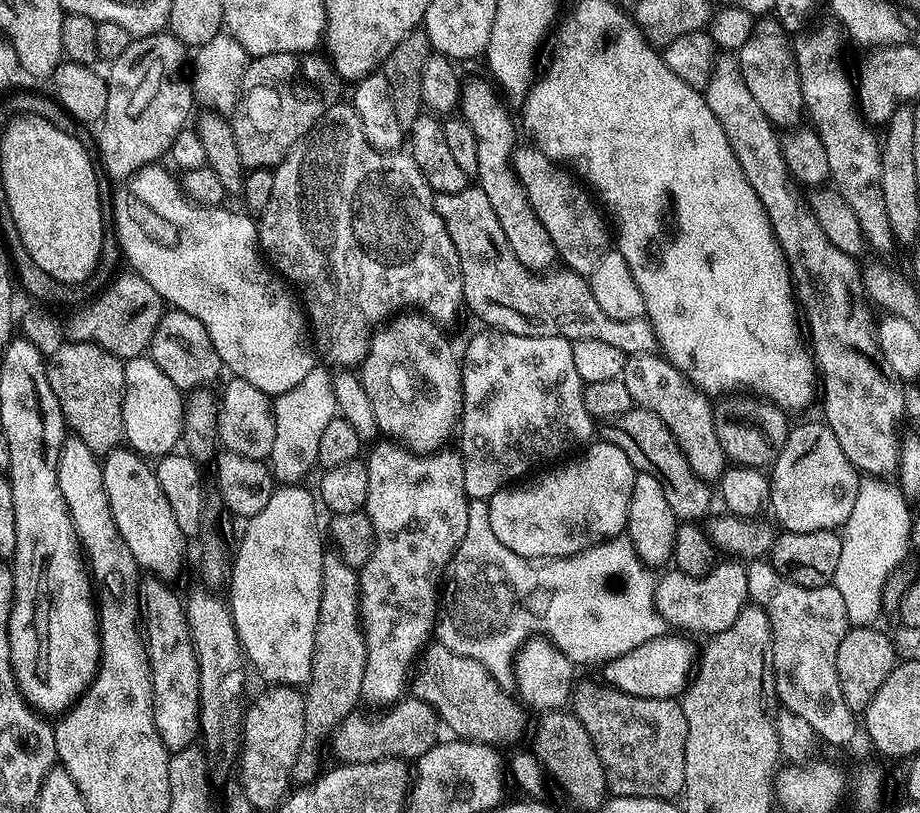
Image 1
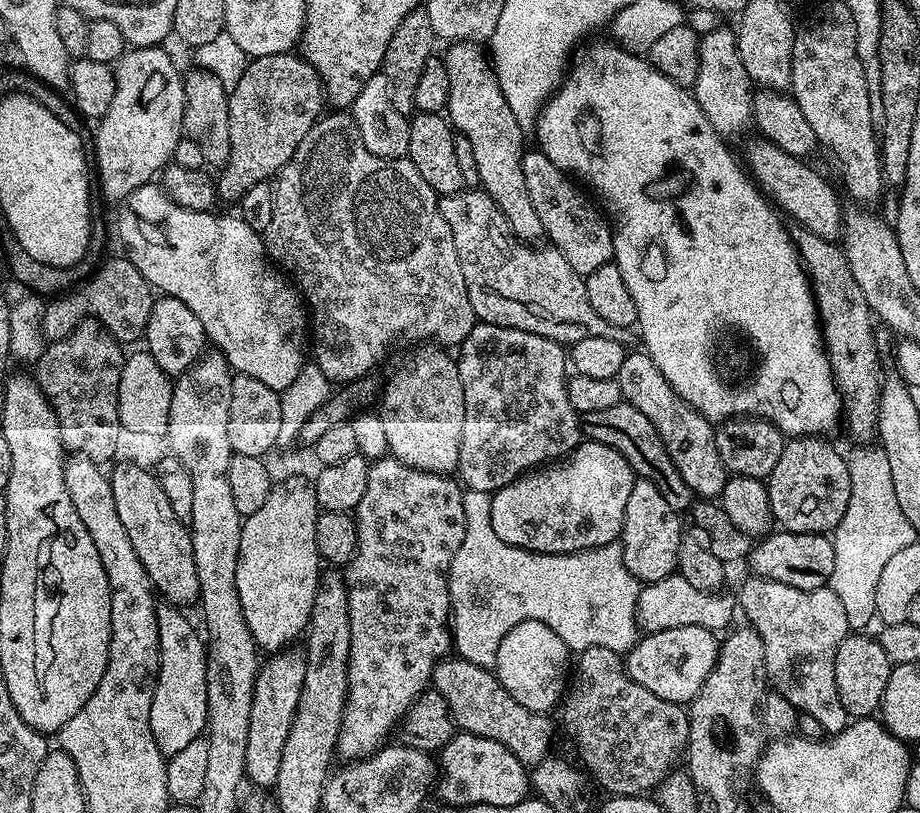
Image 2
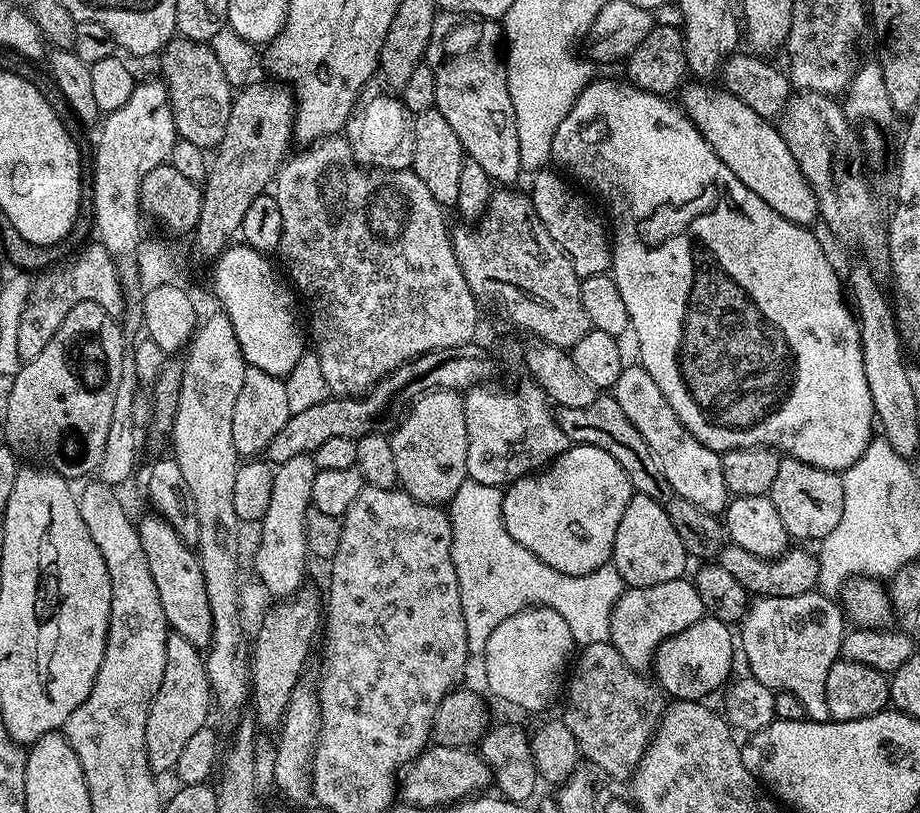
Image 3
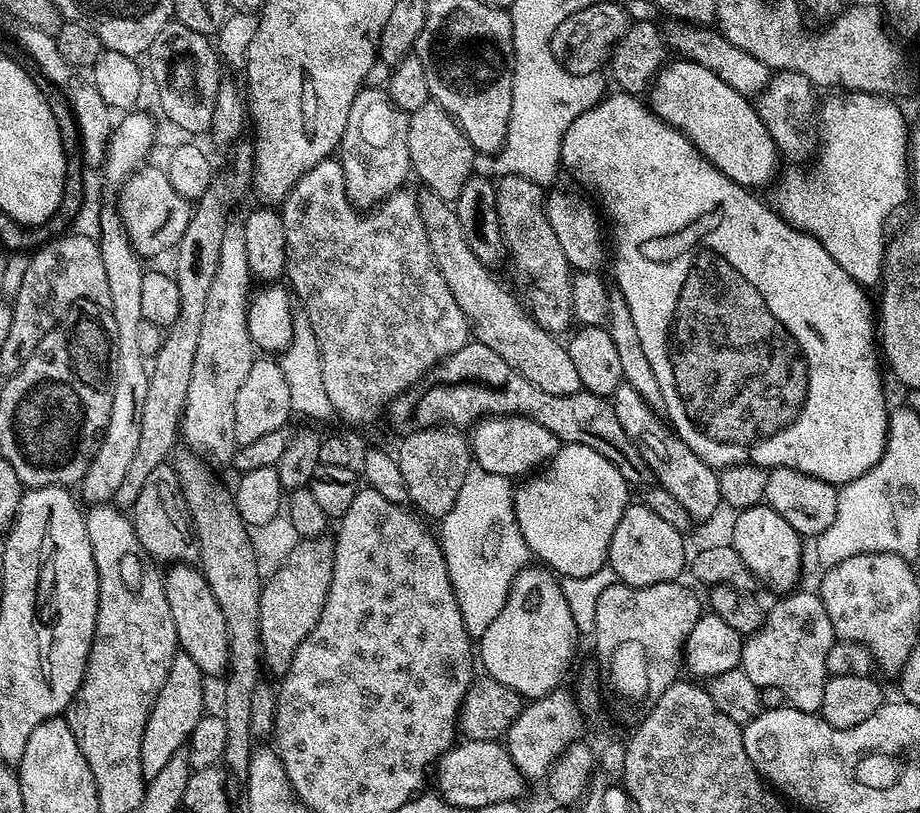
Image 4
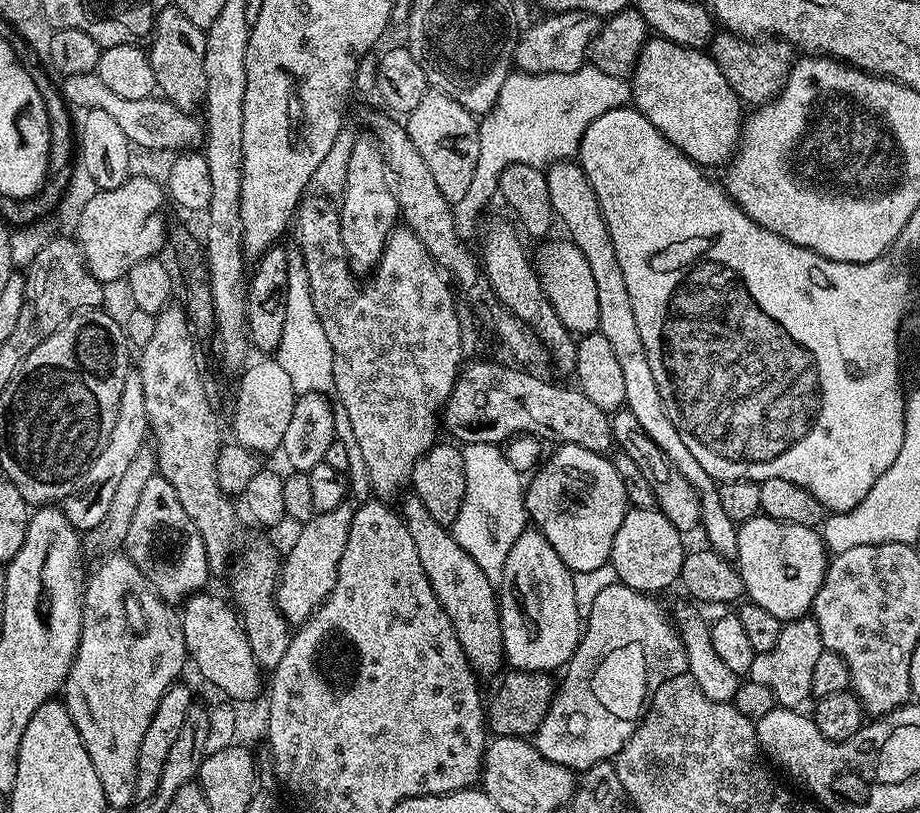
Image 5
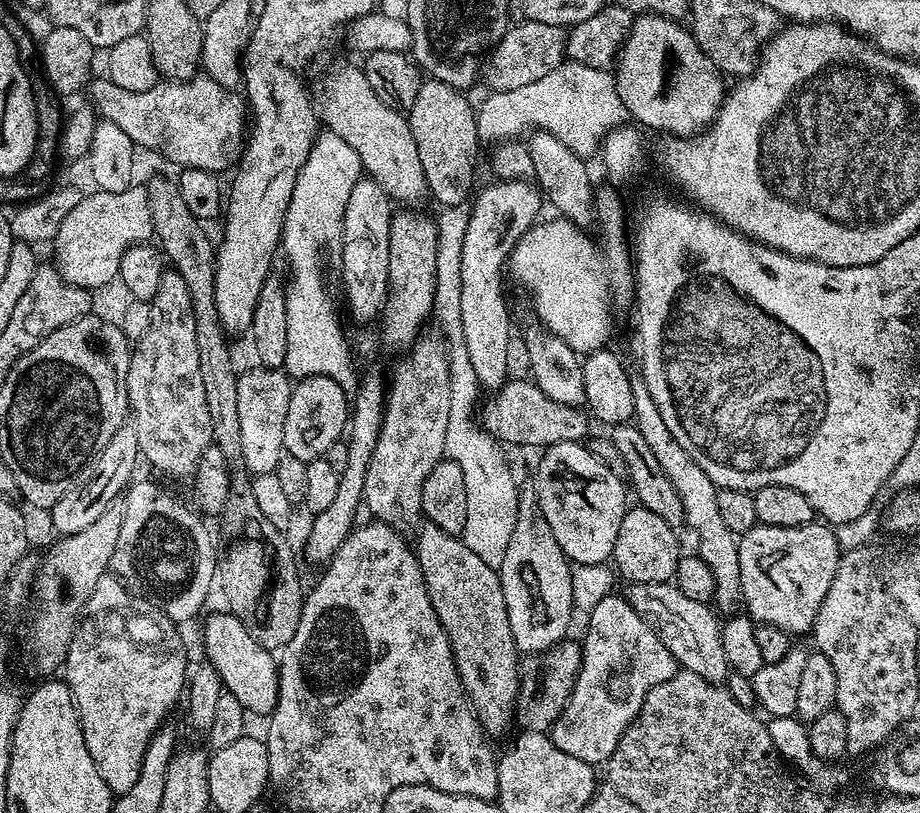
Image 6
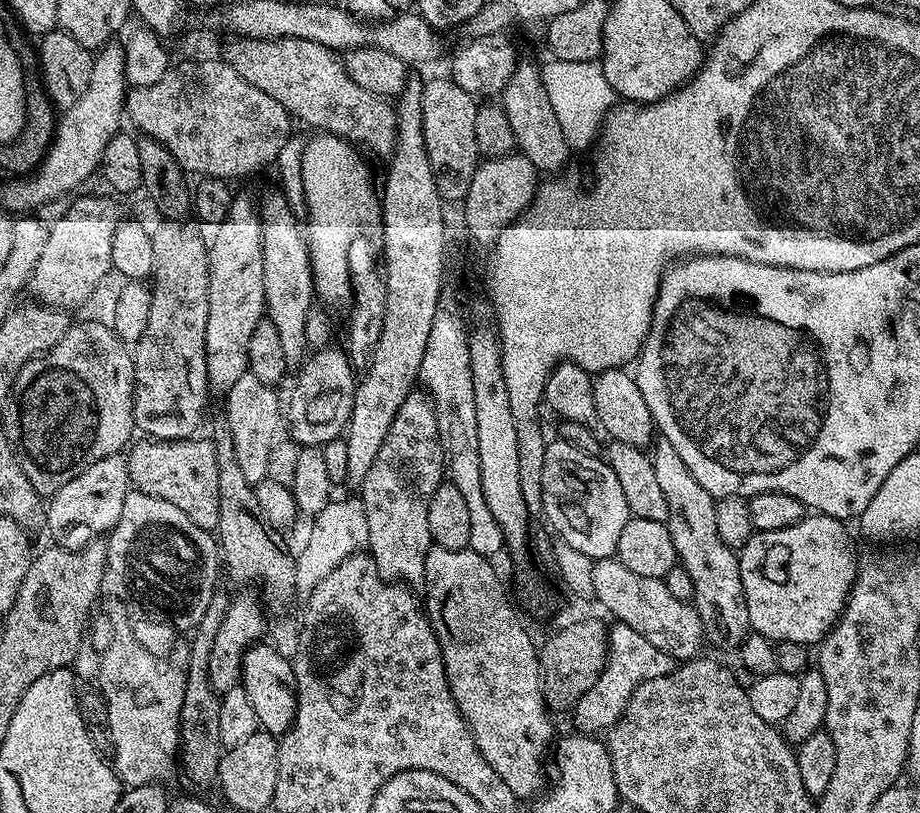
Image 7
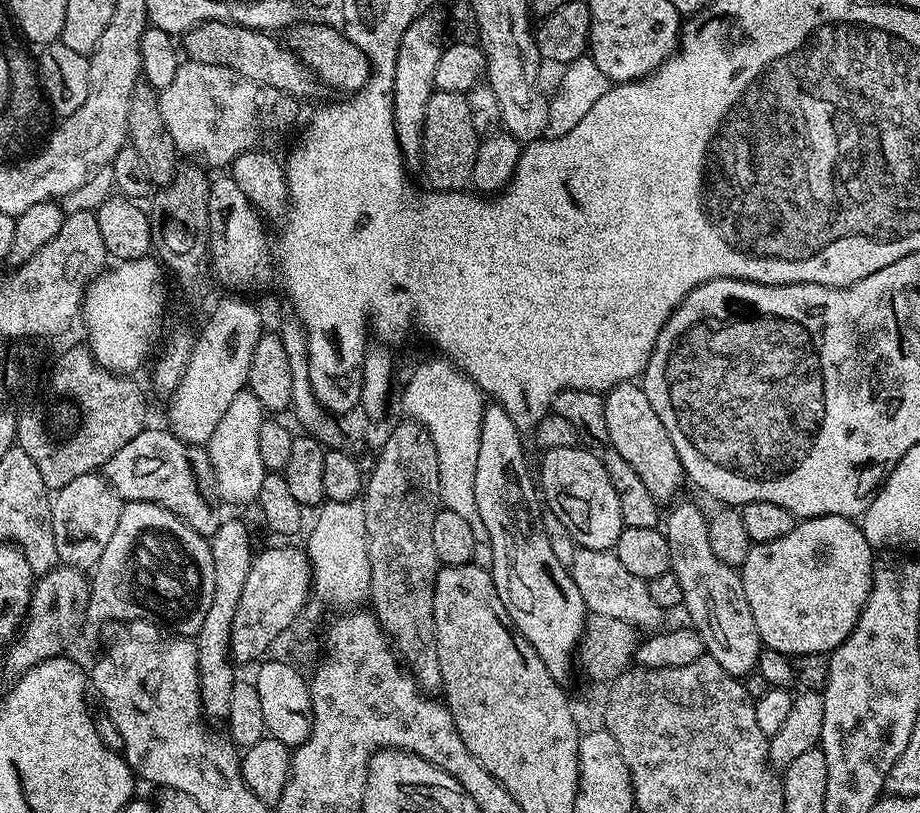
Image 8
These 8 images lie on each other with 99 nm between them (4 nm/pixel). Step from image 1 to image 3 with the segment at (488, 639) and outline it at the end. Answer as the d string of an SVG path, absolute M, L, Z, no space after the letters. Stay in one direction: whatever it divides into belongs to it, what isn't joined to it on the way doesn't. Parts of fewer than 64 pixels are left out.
M466 479L462 482L462 486L458 486L458 494L454 494L454 498L446 508L448 521L452 527L452 561L458 574L458 590L462 602L462 618L466 618L466 642L469 653L483 653L494 626L506 622L506 618L529 606L552 608L558 614L562 614L562 618L566 618L570 626L570 634L577 645L608 640L612 607L616 605L621 592L626 588L618 570L605 566L585 576L567 576L546 566L546 562L530 554L526 546L518 546L518 542L510 538L502 518L503 501L503 491L497 485Z

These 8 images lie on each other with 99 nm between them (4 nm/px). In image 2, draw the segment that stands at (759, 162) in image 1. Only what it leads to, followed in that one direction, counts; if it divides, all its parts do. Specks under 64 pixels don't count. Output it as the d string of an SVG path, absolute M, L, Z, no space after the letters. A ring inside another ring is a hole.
M719 26L700 38L700 73L694 85L694 95L698 106L702 106L702 114L714 126L721 136L731 137L731 132L744 128L753 119L752 93L754 82L746 74L746 66L742 66L742 58L738 54L736 33L731 27ZM796 226L791 229L792 240L796 243L796 251L800 254L801 263L804 265L805 271L808 274L810 283L812 285L814 295L816 297L816 308L818 311L818 318L822 323L822 335L824 344L828 353L828 361L832 366L832 376L836 379L836 385L842 393L842 412L846 417L846 424L848 420L848 428L856 436L861 436L861 441L868 442L873 439L876 430L876 415L878 414L878 402L880 401L880 386L882 383L882 375L880 376L880 360L881 355L876 350L876 335L874 333L874 317L870 306L866 302L866 294L862 294L862 290L858 287L858 282L854 282L854 274L850 271L850 262L846 262L846 254L843 247L839 243L827 240L826 238L818 238L818 234L814 234L810 230L806 230L803 226Z

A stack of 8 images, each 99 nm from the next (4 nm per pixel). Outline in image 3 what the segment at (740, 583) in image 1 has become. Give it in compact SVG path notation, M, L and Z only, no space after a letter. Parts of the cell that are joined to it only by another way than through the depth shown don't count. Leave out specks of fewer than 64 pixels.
M691 579L662 582L662 586L628 588L621 592L618 602L612 607L608 640L633 670L644 674L648 667L653 667L654 657L665 640L686 630L686 626L694 626L694 622L705 615L702 598Z

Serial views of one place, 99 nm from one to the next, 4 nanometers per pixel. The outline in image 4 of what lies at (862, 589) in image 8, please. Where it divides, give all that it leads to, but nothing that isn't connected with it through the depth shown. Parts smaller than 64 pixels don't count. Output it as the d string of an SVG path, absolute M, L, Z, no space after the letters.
M759 504L753 508L742 508L735 513L736 521L732 524L730 543L734 550L746 562L746 566L756 575L757 581L764 584L776 594L788 594L797 587L800 580L800 563L804 560L802 537L786 522L786 518L778 518L774 510L767 504Z

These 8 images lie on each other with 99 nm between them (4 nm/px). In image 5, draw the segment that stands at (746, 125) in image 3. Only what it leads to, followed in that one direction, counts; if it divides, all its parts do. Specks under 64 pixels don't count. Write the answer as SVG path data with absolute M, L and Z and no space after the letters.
M653 35L645 40L644 49L630 77L630 100L637 112L643 114L677 150L686 154L695 164L724 166L731 161L740 142L742 101L707 51L670 42L665 36Z

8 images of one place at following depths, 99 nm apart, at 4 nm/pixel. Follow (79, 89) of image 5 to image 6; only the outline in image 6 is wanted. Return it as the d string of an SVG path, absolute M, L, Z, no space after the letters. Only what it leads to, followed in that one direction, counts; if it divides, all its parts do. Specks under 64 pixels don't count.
M197 74L189 80L164 80L150 86L150 90L122 90L122 86L114 86L107 78L93 79L91 107L103 119L114 122L129 138L133 145L149 148L152 152L161 152L168 160L180 164L181 169L201 168L207 172L224 174L239 161L246 143L246 129L250 124L250 109L245 97L239 91L223 88L214 78Z

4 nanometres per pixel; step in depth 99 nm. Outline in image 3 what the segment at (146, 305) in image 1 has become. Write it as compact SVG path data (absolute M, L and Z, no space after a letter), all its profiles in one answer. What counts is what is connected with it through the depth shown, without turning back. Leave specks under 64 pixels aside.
M99 242L85 243L82 248L81 252L74 253L69 260L64 260L61 264L49 263L35 273L32 289L18 323L18 354L21 361L27 362L42 354L46 342L54 338L58 326L66 322L66 314L70 314L70 310L78 306L78 302L98 302L102 310L114 317L123 313L126 307L124 291L112 255Z

